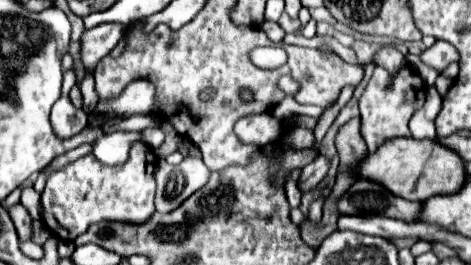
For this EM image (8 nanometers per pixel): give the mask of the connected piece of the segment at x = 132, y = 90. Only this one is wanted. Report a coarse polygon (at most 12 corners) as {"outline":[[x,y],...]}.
{"outline":[[132,82],[118,100],[100,102],[98,114],[148,114],[154,106],[154,86]]}

